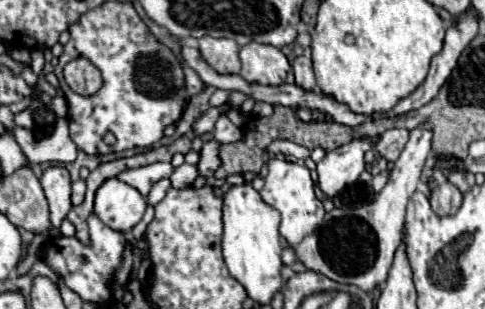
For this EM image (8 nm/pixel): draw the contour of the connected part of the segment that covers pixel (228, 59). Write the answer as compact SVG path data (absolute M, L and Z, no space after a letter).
M201 38L199 40L201 56L209 66L219 74L239 74L239 46L229 38Z

